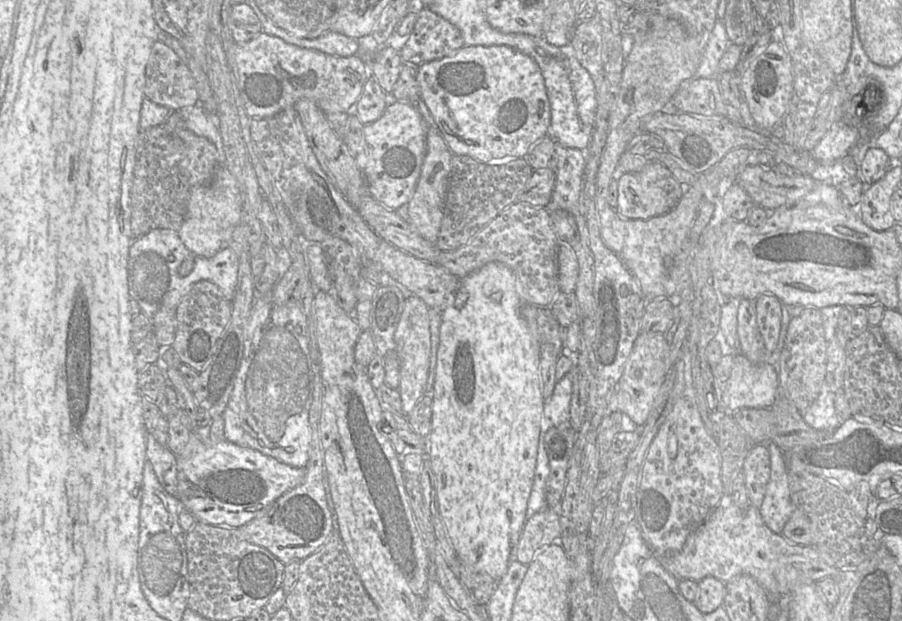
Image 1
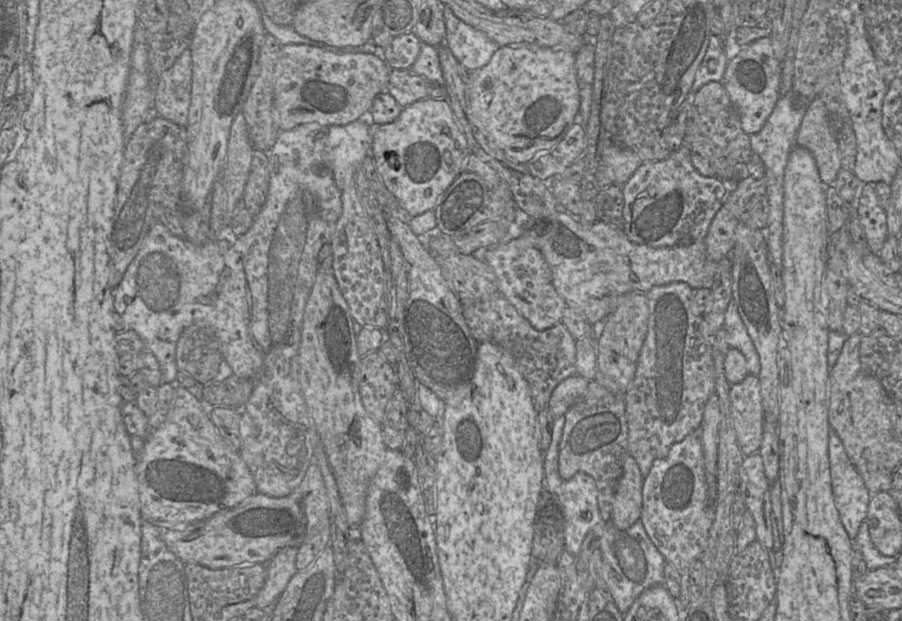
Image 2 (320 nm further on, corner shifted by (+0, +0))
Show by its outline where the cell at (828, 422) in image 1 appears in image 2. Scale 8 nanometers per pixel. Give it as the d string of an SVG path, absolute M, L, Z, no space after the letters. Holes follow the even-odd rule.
M831 428L828 457L834 504L849 538L853 541L861 523L867 518L868 504L872 494L849 460L842 441Z

